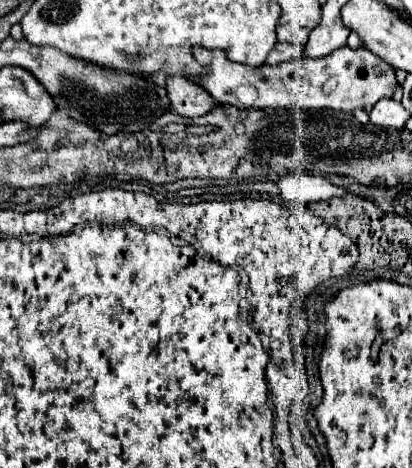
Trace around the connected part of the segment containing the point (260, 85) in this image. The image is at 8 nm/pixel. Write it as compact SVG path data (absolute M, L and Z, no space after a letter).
M344 46L322 58L304 58L298 62L284 62L278 66L262 64L258 68L246 68L238 62L228 62L226 56L222 56L222 52L206 52L204 48L194 48L194 56L198 56L200 64L210 66L210 74L206 74L204 80L200 80L204 90L210 92L210 96L216 102L232 104L236 108L372 108L380 98L390 98L396 86L392 66L388 66L384 60L380 60L366 48L352 50Z

